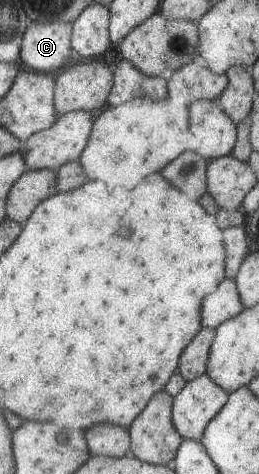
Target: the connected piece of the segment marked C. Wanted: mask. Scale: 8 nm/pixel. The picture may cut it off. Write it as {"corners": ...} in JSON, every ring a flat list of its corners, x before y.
{"corners":[[67,22,31,23,24,31,19,58,32,70,57,71,73,55,71,36,72,24]]}

